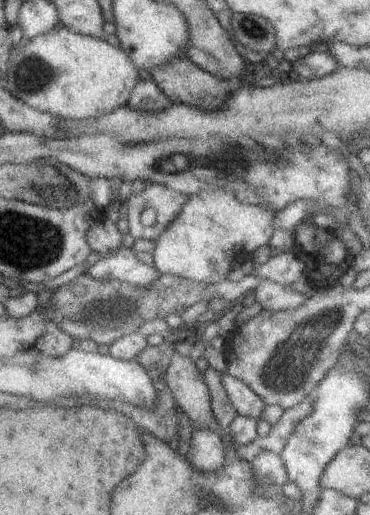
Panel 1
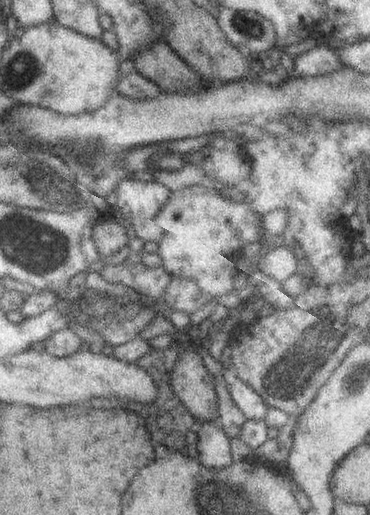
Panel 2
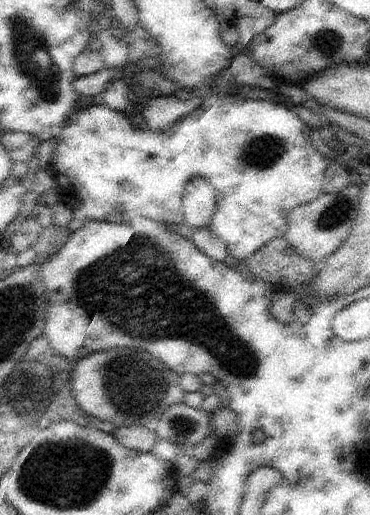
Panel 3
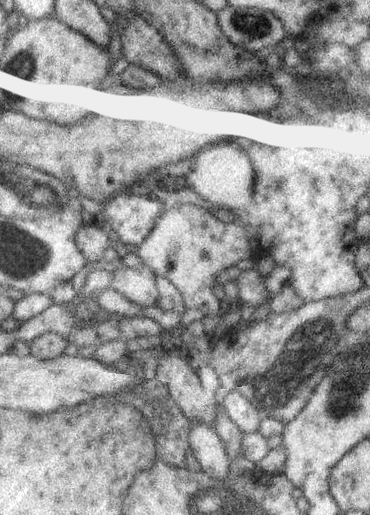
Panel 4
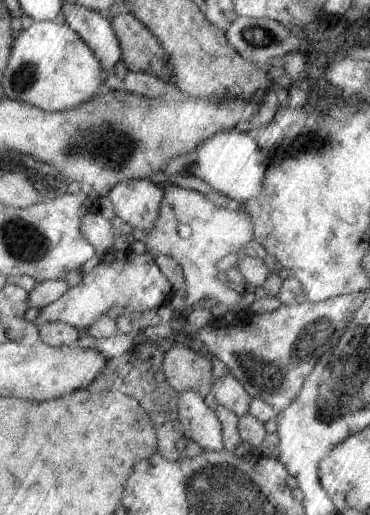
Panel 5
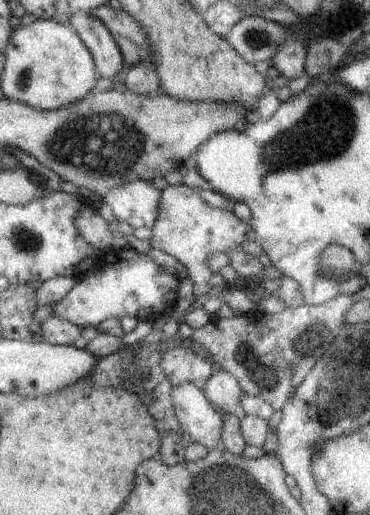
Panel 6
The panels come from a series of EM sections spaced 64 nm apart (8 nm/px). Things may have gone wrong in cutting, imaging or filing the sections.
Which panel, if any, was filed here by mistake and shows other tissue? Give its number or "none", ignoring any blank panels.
3

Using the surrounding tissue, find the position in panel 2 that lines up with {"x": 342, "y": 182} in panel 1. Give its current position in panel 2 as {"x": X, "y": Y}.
{"x": 335, "y": 178}

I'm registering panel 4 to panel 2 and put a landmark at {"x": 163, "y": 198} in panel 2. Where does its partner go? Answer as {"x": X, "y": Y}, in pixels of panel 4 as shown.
{"x": 162, "y": 215}

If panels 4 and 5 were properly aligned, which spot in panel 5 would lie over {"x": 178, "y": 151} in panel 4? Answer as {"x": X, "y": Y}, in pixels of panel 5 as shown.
{"x": 186, "y": 139}

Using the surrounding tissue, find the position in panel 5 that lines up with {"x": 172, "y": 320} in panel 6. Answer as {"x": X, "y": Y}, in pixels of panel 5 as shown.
{"x": 172, "y": 320}

